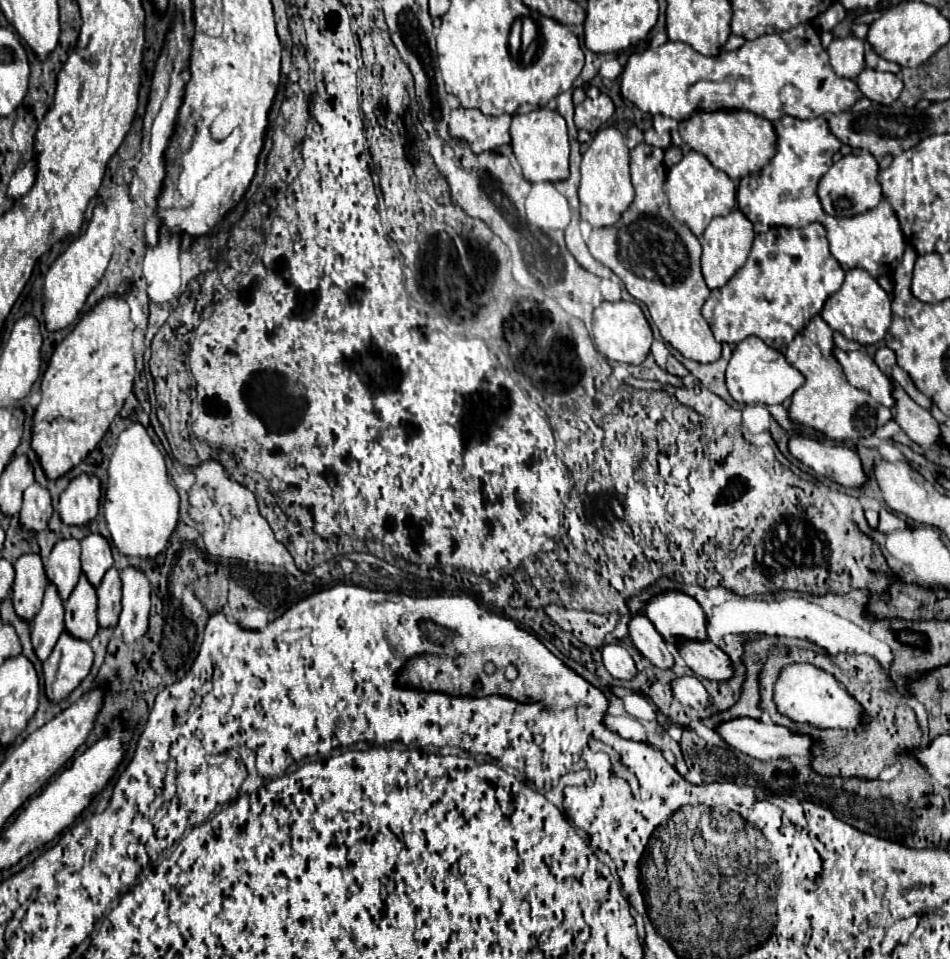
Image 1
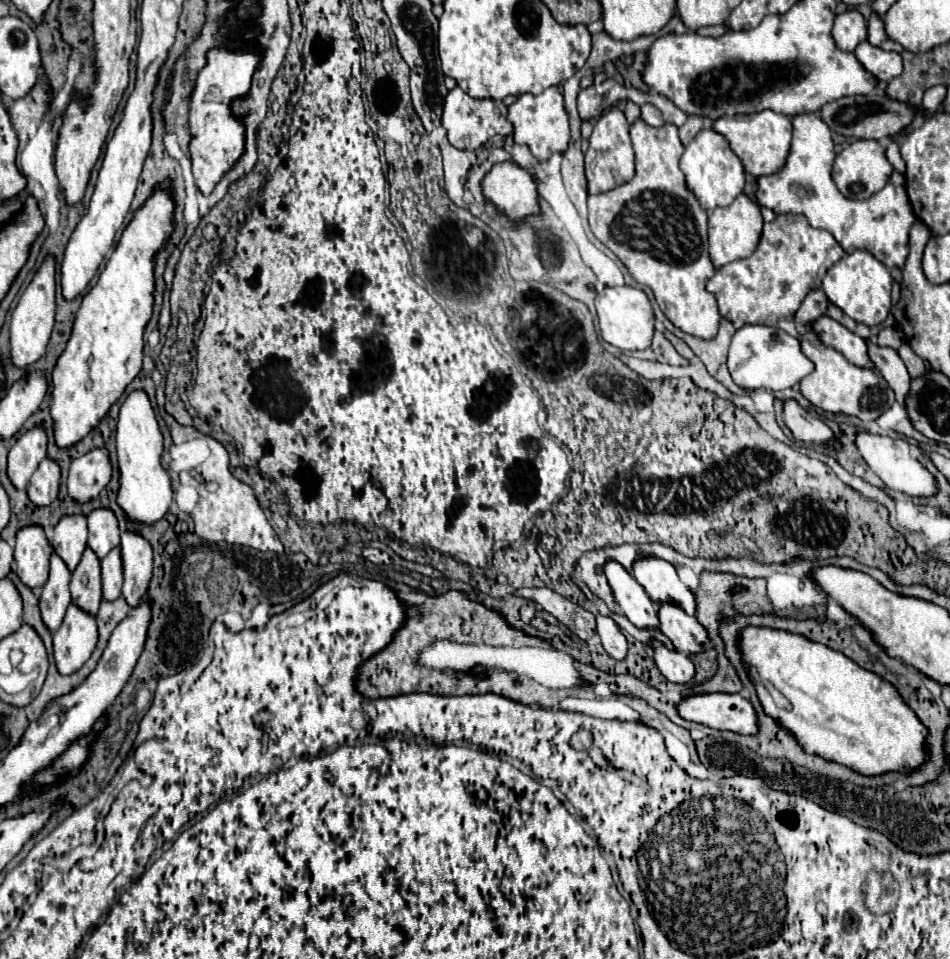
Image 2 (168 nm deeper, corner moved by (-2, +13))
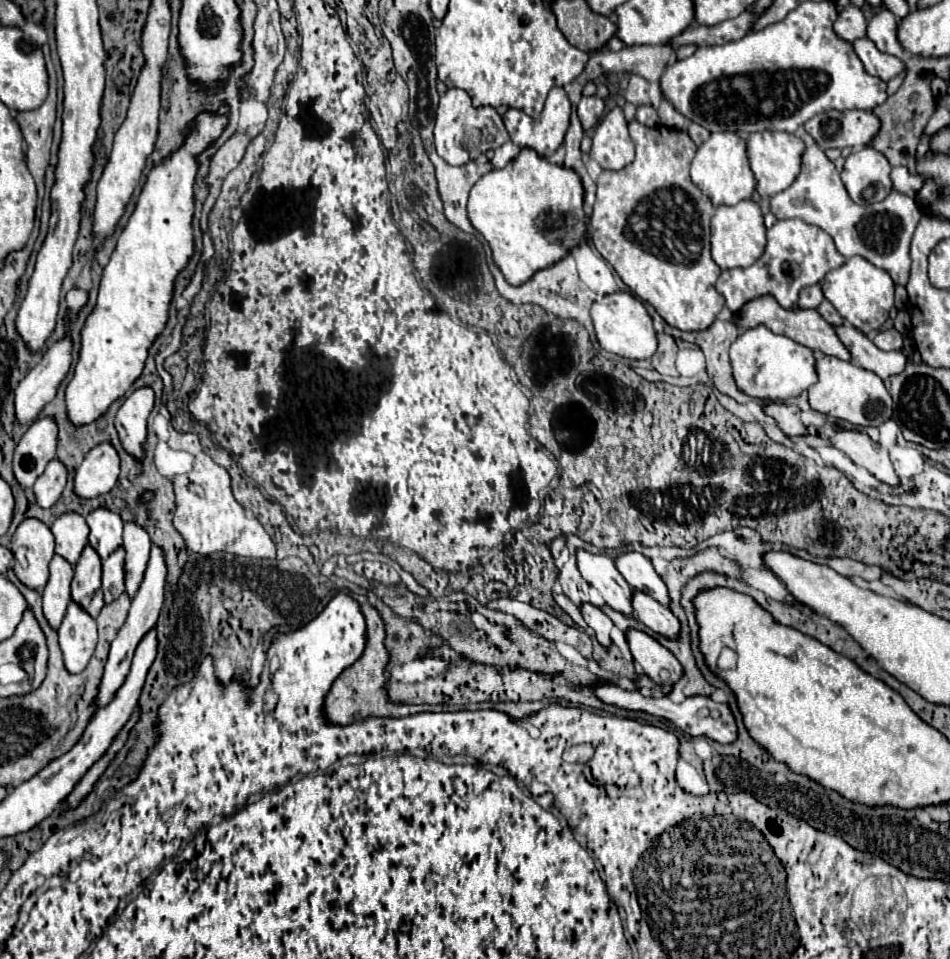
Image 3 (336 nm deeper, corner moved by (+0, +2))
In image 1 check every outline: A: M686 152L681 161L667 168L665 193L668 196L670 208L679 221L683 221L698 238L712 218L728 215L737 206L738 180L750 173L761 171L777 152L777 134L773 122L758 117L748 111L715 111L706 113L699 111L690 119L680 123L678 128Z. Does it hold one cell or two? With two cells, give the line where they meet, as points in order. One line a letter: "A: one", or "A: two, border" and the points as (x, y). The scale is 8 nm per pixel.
A: two, border (686, 149), (701, 152), (716, 167), (737, 181)

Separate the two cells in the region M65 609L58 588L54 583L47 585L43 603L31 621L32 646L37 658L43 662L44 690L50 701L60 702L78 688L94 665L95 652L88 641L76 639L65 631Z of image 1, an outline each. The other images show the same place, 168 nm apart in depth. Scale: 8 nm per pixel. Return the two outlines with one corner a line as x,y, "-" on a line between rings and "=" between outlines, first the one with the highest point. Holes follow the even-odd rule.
54,583
47,585
43,603
31,621
31,638
35,655
46,661
65,630
65,609
58,588
=
63,631
48,659
43,661
44,690
50,701
60,702
78,688
94,665
95,652
88,641
76,639
68,631

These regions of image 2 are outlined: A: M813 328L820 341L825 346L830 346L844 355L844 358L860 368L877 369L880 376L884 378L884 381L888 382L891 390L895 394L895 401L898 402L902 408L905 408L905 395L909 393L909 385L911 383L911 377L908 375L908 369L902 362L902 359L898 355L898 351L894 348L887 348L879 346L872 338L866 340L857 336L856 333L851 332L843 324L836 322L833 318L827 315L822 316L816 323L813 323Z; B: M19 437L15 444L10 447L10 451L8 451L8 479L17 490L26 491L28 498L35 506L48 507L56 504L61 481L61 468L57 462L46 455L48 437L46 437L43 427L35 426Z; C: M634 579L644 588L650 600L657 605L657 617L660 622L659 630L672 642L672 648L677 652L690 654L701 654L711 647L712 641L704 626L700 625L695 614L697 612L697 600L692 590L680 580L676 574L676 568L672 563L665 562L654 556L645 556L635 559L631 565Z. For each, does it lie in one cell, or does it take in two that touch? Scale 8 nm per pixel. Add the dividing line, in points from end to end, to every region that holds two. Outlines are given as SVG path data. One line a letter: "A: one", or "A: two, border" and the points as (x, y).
A: two, border (867, 340), (868, 357), (875, 368)
B: two, border (46, 456), (29, 477), (25, 490)
C: two, border (657, 605), (664, 601), (675, 603), (694, 616)

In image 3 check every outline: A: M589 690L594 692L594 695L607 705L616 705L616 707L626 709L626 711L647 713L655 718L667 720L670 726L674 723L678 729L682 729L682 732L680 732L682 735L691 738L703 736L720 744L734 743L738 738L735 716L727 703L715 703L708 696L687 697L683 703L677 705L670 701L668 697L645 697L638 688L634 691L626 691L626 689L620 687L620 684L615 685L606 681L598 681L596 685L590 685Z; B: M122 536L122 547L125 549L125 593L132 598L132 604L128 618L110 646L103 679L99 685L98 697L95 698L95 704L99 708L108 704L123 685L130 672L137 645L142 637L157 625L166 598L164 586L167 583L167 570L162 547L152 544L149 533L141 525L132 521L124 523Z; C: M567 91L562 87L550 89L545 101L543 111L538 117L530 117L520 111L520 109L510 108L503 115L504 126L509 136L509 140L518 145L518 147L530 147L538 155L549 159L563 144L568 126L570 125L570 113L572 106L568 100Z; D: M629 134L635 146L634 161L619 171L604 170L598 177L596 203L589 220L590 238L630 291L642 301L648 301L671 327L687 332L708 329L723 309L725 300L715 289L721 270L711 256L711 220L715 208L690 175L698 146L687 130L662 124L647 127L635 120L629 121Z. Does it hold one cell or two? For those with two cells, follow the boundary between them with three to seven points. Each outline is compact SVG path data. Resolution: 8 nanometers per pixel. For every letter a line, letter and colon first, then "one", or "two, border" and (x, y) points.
A: one
B: two, border (152, 544), (143, 579), (132, 598)
C: one
D: one

